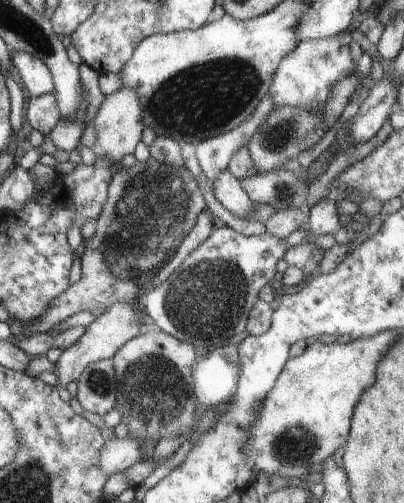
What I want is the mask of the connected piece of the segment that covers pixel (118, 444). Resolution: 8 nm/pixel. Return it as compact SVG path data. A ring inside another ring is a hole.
M131 437L109 439L101 454L101 468L110 476L141 461L140 444Z

